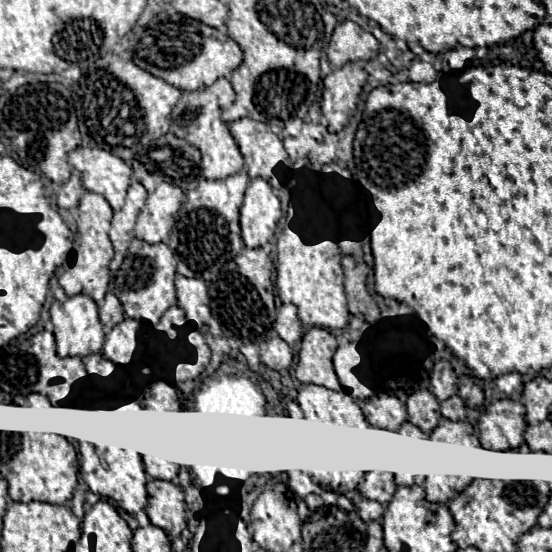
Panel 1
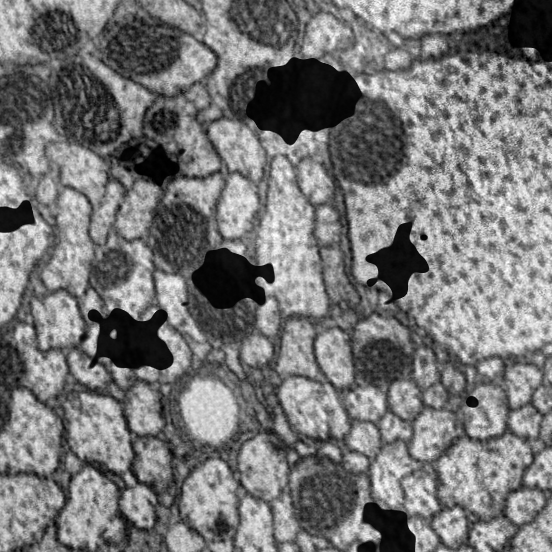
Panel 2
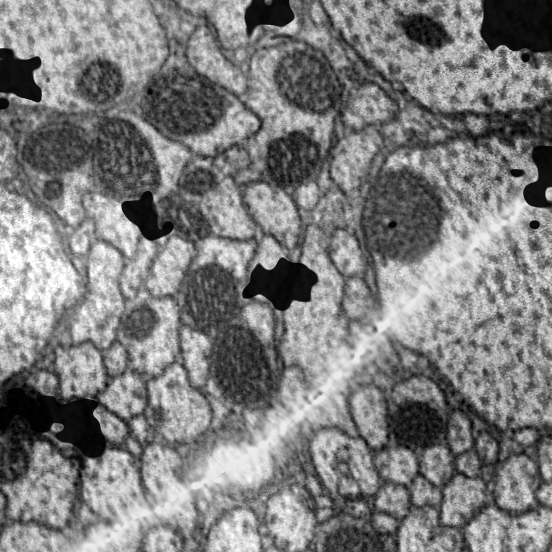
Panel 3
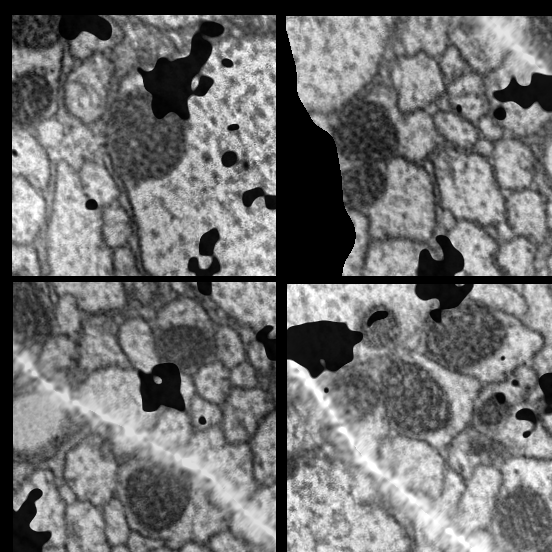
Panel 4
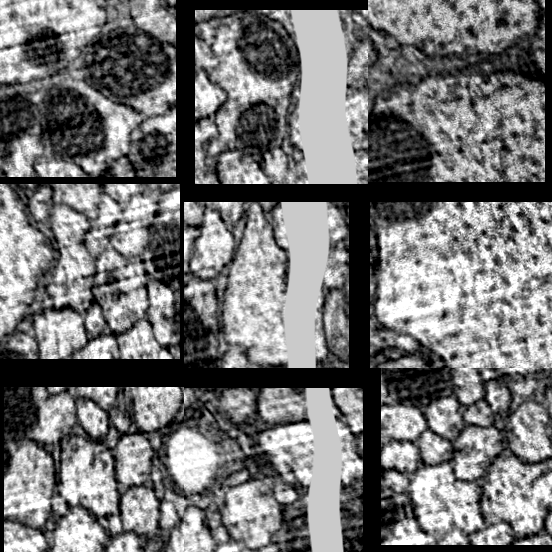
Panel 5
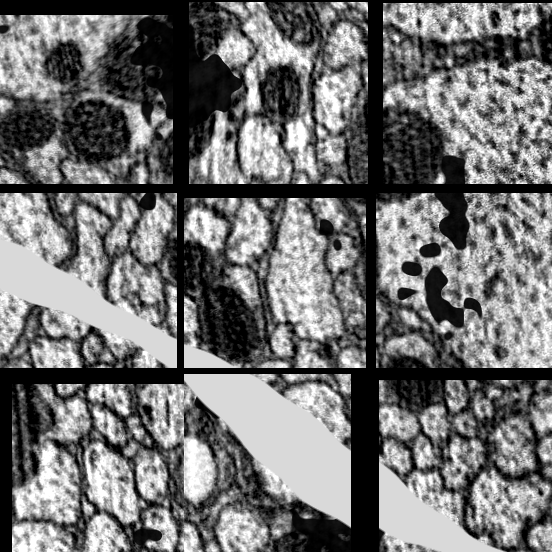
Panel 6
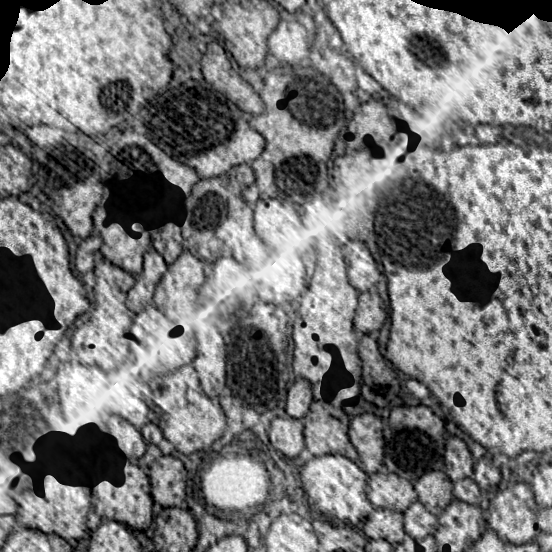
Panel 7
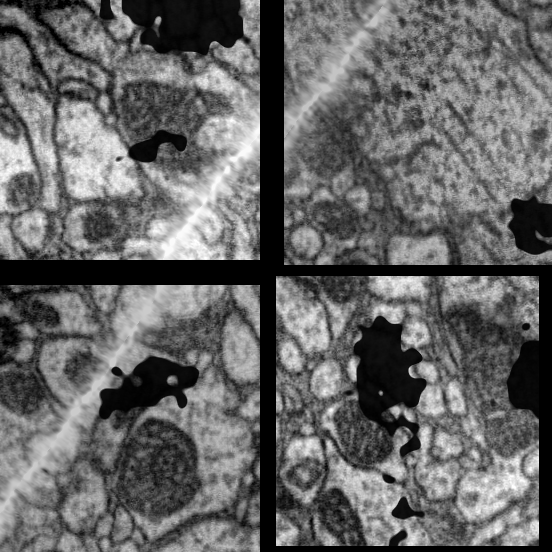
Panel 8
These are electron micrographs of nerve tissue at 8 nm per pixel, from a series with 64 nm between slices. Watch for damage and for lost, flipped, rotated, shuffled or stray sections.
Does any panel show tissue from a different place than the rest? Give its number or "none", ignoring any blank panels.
8

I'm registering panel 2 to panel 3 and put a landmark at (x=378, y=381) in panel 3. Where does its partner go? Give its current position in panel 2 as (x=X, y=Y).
(x=339, y=322)

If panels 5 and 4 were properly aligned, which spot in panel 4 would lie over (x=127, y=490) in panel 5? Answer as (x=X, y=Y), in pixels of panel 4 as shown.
(x=510, y=197)

